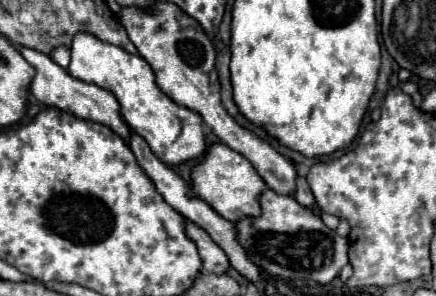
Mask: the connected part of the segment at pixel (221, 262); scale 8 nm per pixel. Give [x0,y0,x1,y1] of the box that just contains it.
[185,221,231,275]

